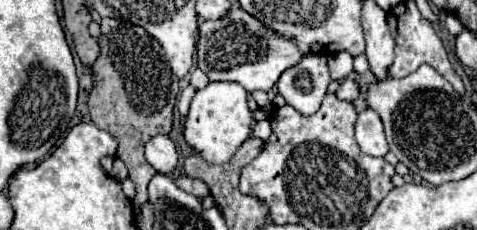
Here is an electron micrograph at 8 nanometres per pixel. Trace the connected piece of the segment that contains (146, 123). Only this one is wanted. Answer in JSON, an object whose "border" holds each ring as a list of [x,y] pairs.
{"border":[[[102,19],[100,27],[100,55],[92,63],[94,87],[88,97],[88,109],[92,121],[116,139],[116,157],[126,163],[128,177],[136,185],[136,197],[132,203],[140,207],[148,201],[148,183],[156,175],[156,169],[144,159],[142,145],[158,133],[170,133],[178,79],[168,67],[160,43],[142,27],[122,19]]]}

